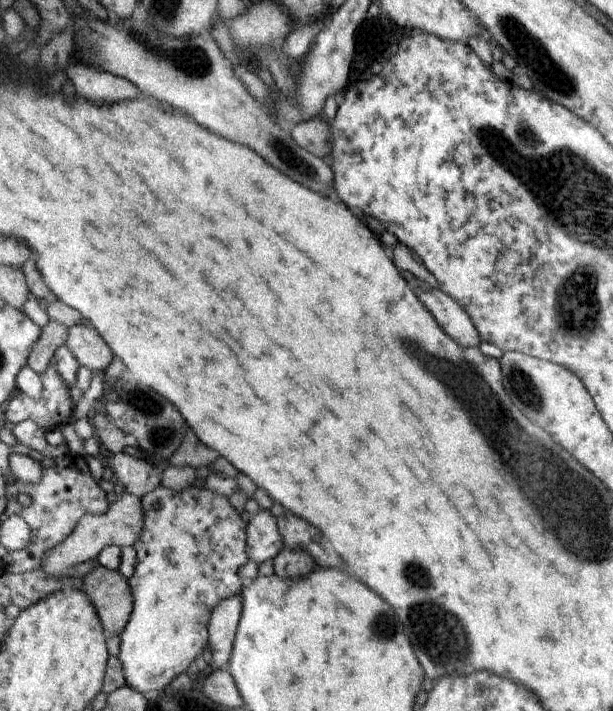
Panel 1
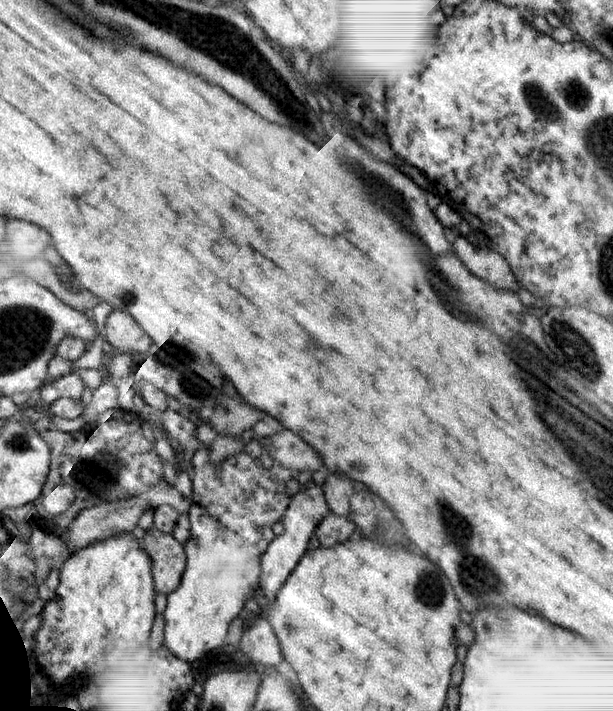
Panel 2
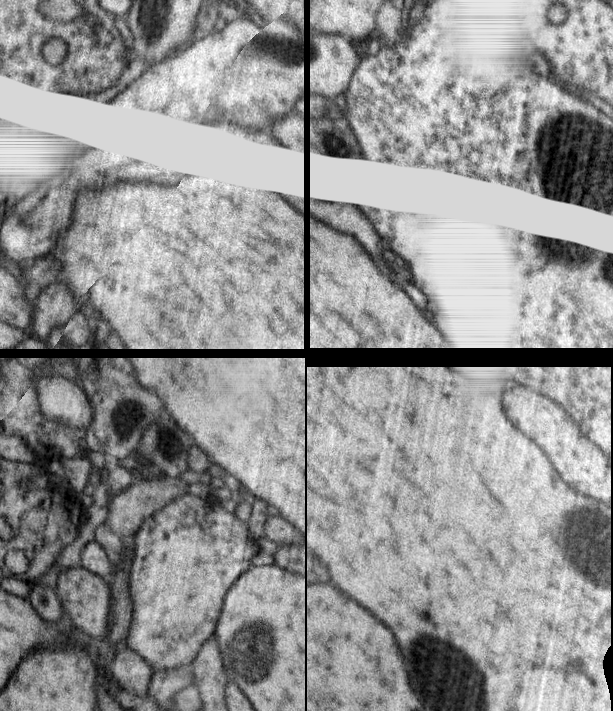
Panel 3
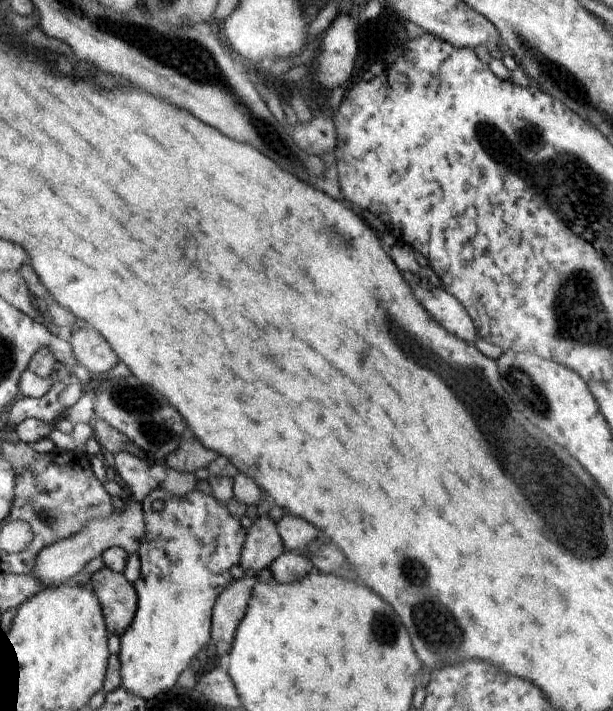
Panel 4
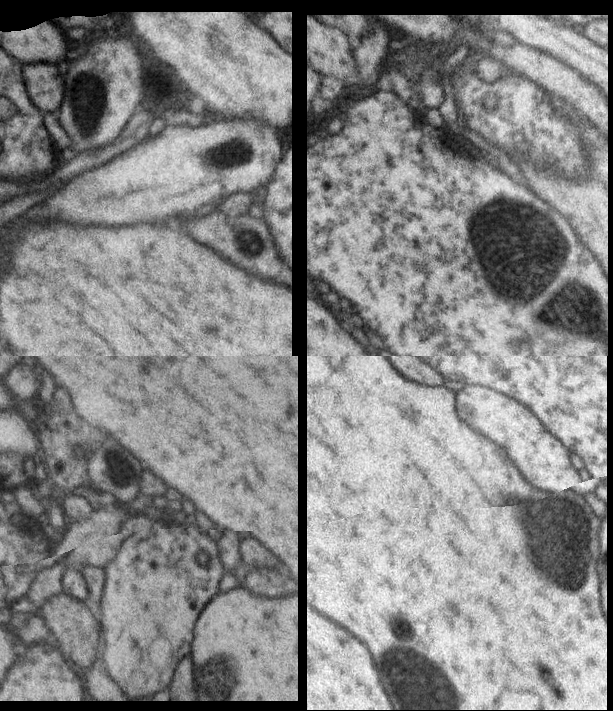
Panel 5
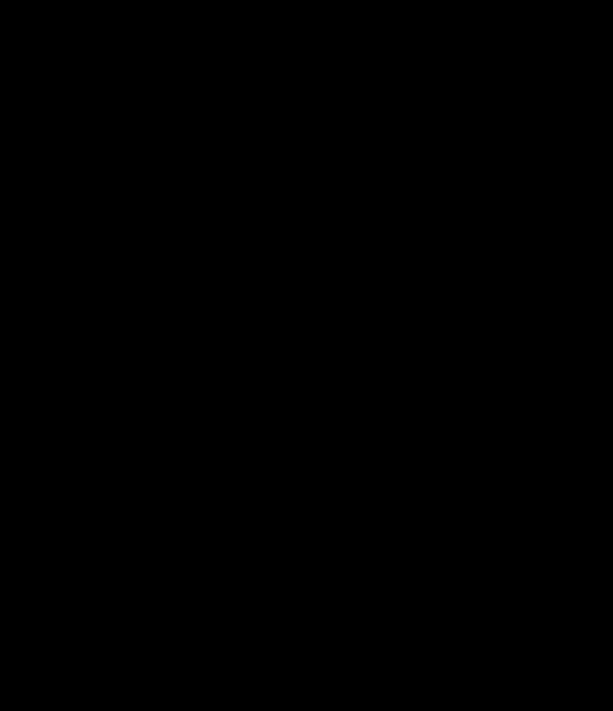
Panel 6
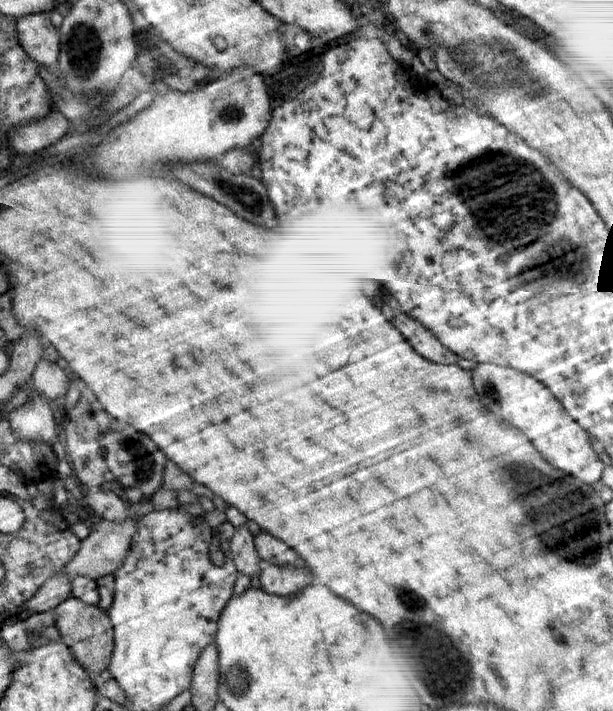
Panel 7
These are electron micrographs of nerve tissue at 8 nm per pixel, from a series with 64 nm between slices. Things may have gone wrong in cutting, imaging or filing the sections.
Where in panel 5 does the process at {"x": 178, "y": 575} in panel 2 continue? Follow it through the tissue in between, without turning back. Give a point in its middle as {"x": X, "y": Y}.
{"x": 73, "y": 621}

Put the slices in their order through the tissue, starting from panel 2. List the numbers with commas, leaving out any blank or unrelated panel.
2, 4, 1, 7, 5, 3

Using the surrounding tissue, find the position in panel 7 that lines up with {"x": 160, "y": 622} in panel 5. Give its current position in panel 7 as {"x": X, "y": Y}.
{"x": 174, "y": 624}

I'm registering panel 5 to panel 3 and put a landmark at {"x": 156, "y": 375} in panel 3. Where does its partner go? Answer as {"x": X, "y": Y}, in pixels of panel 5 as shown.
{"x": 103, "y": 409}

